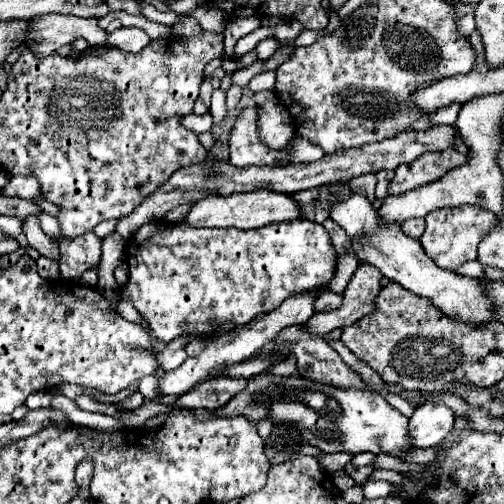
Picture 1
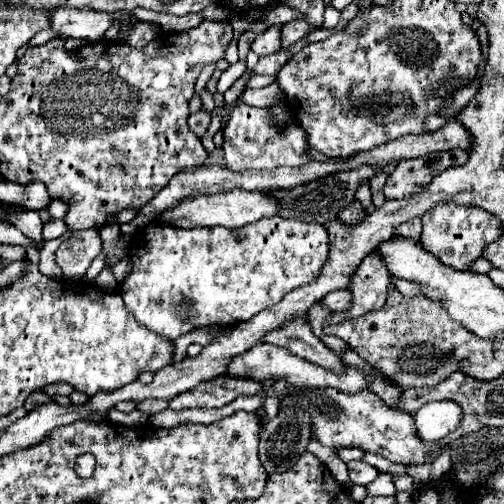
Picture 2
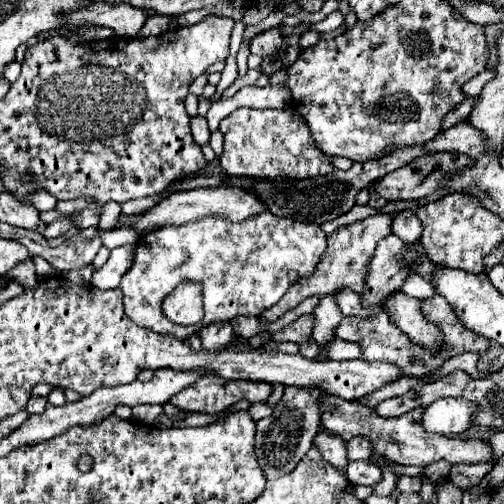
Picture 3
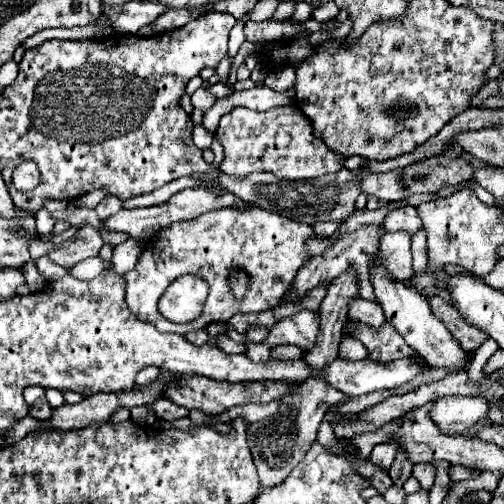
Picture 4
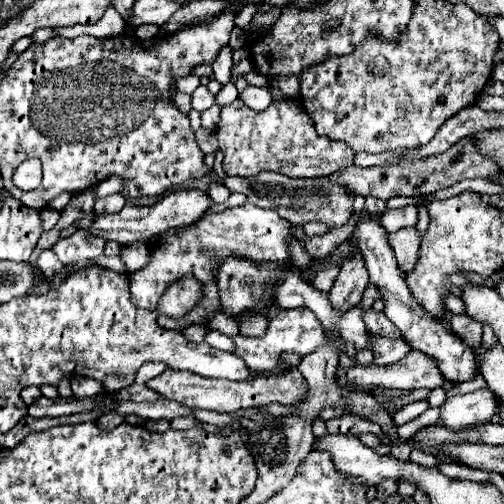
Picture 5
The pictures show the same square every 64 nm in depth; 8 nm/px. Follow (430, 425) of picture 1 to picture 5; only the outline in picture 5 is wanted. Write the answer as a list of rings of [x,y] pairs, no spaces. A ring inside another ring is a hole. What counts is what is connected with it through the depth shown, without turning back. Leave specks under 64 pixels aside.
[[[482,388],[470,394],[446,398],[440,406],[440,422],[450,430],[464,430],[490,422],[496,414],[498,402],[490,388]]]

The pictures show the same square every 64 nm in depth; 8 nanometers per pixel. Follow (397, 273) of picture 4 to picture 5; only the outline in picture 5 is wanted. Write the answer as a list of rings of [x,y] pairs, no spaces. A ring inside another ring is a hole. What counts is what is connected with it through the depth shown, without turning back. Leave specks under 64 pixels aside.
[[[402,228],[394,234],[388,234],[388,244],[392,244],[396,262],[400,270],[406,274],[416,266],[418,248],[420,248],[420,234],[416,228]]]

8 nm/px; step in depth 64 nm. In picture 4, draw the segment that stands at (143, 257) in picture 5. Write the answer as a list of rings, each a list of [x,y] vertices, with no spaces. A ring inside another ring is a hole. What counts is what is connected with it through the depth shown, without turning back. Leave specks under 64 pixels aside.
[[[130,238],[130,240],[122,242],[120,246],[114,248],[114,256],[112,256],[112,260],[110,260],[110,262],[112,262],[110,270],[114,270],[116,274],[124,276],[126,272],[130,272],[130,270],[136,266],[140,254],[142,254],[142,246],[140,246],[138,240],[132,240],[132,238]]]

